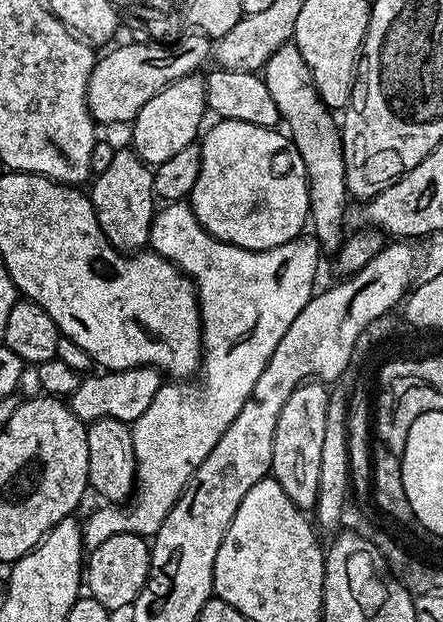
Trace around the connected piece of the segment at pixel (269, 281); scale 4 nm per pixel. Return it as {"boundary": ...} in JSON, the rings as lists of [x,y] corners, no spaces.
{"boundary":[[[187,199],[165,203],[157,209],[148,233],[148,243],[153,253],[169,259],[188,275],[196,288],[200,308],[204,379],[200,382],[200,390],[188,386],[192,384],[163,384],[158,388],[152,406],[148,407],[136,422],[131,423],[136,457],[134,493],[127,504],[105,505],[105,510],[96,510],[88,519],[83,519],[84,545],[88,548],[103,544],[105,540],[110,540],[110,536],[119,534],[155,536],[158,528],[162,528],[166,516],[170,516],[170,508],[174,508],[174,504],[188,487],[189,480],[196,475],[202,460],[206,460],[214,444],[222,440],[222,432],[226,432],[226,428],[234,424],[234,416],[242,412],[242,404],[246,404],[250,392],[254,392],[254,384],[258,384],[262,368],[270,364],[270,356],[274,356],[278,340],[282,340],[282,336],[286,336],[286,328],[294,324],[294,316],[298,316],[298,312],[306,308],[316,288],[314,282],[318,272],[318,260],[320,254],[322,255],[320,243],[315,235],[308,232],[287,241],[286,244],[266,250],[242,249],[241,246],[219,241],[201,228]]]}

